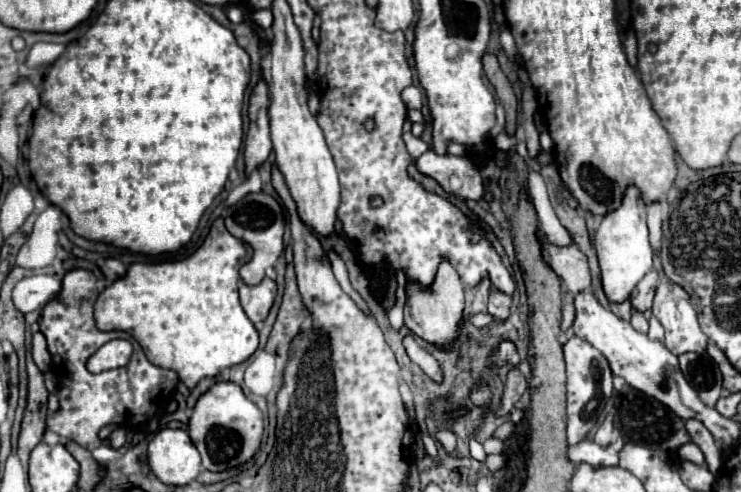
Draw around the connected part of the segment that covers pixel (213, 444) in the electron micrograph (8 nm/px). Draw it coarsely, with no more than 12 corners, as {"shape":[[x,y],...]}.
{"shape":[[232,381],[194,407],[202,467],[224,471],[260,447],[260,409]]}

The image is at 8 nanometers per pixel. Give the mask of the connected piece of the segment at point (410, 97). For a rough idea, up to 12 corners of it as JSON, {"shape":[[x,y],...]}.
{"shape":[[414,85],[402,91],[408,109],[422,109],[422,91]]}

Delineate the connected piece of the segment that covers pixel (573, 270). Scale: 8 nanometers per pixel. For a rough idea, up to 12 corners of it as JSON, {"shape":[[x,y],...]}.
{"shape":[[542,239],[542,253],[570,293],[590,289],[586,255]]}

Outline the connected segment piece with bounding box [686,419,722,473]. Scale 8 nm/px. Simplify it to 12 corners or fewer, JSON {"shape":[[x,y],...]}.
{"shape":[[686,421],[692,441],[702,449],[706,467],[720,469],[718,443],[700,421]]}

